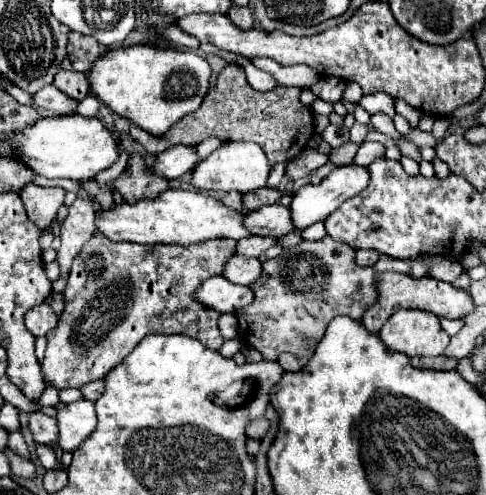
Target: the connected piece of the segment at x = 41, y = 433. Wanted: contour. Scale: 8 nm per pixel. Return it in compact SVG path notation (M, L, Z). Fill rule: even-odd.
M30 413L28 415L28 423L30 423L30 431L34 435L36 443L48 445L48 447L58 447L58 421L56 417L44 415L44 413Z

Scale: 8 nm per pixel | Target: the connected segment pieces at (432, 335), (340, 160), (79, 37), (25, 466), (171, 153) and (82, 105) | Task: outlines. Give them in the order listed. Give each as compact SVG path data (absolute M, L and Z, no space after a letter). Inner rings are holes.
M422 309L396 311L380 329L380 337L388 349L406 353L408 357L436 357L450 343L438 317Z
M346 143L346 145L342 145L342 147L332 149L330 155L328 155L328 159L330 159L334 165L338 165L338 167L350 165L352 159L354 159L354 155L356 155L356 151L358 151L358 145L356 145L356 143Z
M70 33L70 39L68 39L68 57L72 61L72 67L76 71L82 71L82 73L88 73L94 59L102 53L100 49L100 43L94 41L94 37L86 37L82 33Z
M4 449L2 453L4 453L4 455L10 459L13 475L20 475L20 477L24 478L34 477L36 467L31 461L21 458L18 455L14 455L14 451L12 451L12 449Z
M174 145L156 157L152 173L166 179L178 179L190 173L198 161L200 159L196 155L196 145Z
M88 95L86 99L82 99L78 105L76 105L76 109L74 109L74 113L80 113L80 115L90 115L90 117L96 117L96 109L98 109L98 99L94 97L94 95Z

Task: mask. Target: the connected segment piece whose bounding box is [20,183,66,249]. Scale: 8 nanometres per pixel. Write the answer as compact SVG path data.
M32 183L22 187L22 191L20 191L20 199L24 203L24 209L26 209L30 221L36 223L44 231L44 235L40 237L42 249L48 249L54 239L54 235L46 231L46 225L56 217L56 211L64 203L64 195L66 195L66 191L62 187L38 187Z

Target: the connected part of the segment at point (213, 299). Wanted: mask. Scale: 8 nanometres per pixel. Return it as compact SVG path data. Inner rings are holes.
M210 277L194 291L194 301L218 313L236 313L254 301L254 293L246 285L230 283L224 277Z

